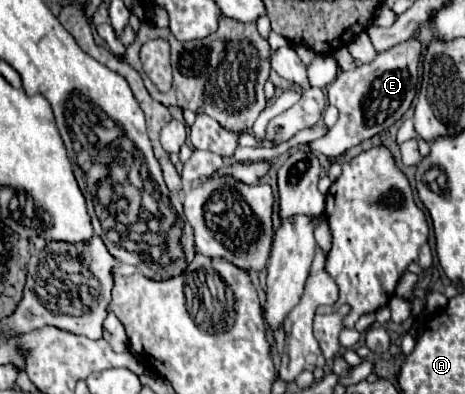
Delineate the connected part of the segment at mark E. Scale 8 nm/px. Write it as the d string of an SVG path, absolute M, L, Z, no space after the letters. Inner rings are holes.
M408 40L386 52L378 52L372 62L362 64L352 72L340 70L338 78L328 86L328 100L340 110L340 118L336 126L330 128L322 138L312 140L308 144L308 150L316 156L336 160L346 150L362 144L364 140L370 140L372 136L384 132L396 120L400 120L416 96L420 52L420 42Z

